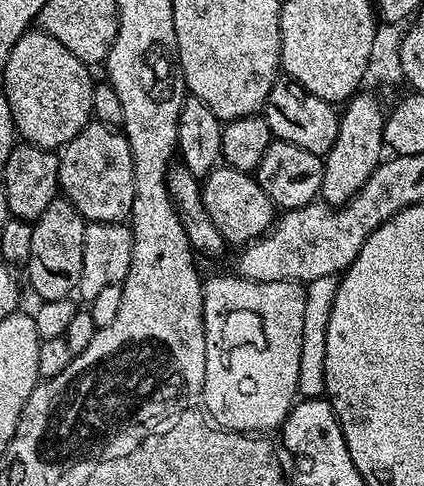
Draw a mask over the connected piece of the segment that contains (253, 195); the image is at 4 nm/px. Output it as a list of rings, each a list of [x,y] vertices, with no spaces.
[[[225,164],[219,165],[202,182],[202,199],[204,208],[208,208],[208,216],[212,216],[212,224],[216,224],[220,236],[231,247],[242,248],[256,241],[276,221],[275,204],[266,195],[264,188],[260,188],[257,177]]]

